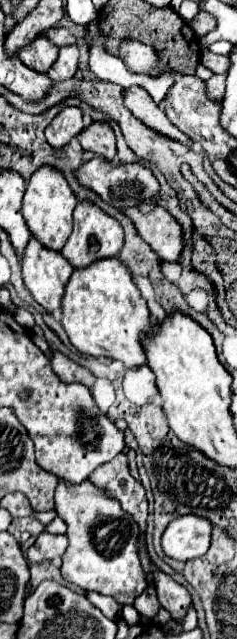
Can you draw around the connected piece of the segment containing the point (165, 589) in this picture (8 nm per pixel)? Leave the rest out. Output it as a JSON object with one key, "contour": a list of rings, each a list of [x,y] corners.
{"contour":[[[153,566],[153,576],[155,576],[155,588],[161,606],[171,614],[175,622],[181,622],[187,610],[191,608],[191,594],[183,586],[179,586],[171,576],[163,574],[155,566]]]}

